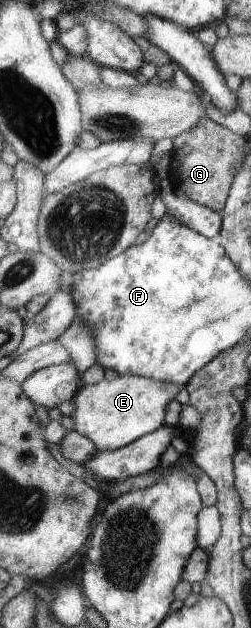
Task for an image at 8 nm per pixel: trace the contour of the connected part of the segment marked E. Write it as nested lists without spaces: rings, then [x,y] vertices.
[[[119,375],[115,380],[104,379],[97,385],[84,387],[74,397],[75,431],[93,440],[101,452],[117,451],[148,433],[166,425],[166,413],[180,385],[141,376]]]

